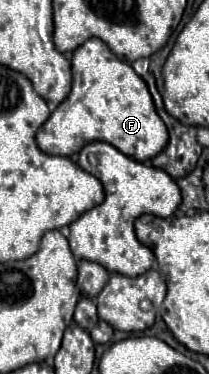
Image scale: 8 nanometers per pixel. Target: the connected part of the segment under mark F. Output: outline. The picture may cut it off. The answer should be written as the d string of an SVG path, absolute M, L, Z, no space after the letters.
M91 38L73 52L73 88L49 120L37 130L37 144L47 154L71 156L87 142L101 140L129 158L145 162L167 144L167 128L155 112L153 98L131 64L119 60L103 40Z

